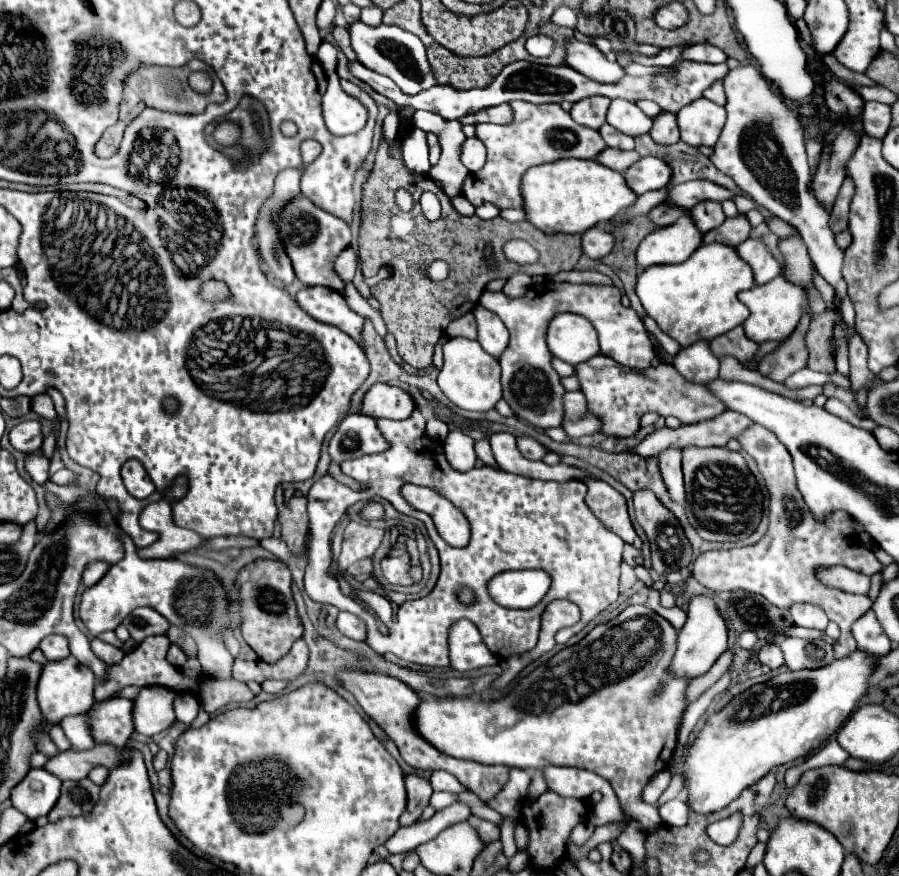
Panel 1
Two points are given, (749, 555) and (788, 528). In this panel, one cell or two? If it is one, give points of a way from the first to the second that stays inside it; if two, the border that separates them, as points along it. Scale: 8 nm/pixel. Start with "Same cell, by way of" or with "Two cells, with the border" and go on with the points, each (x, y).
Same cell, by way of (760, 564)

